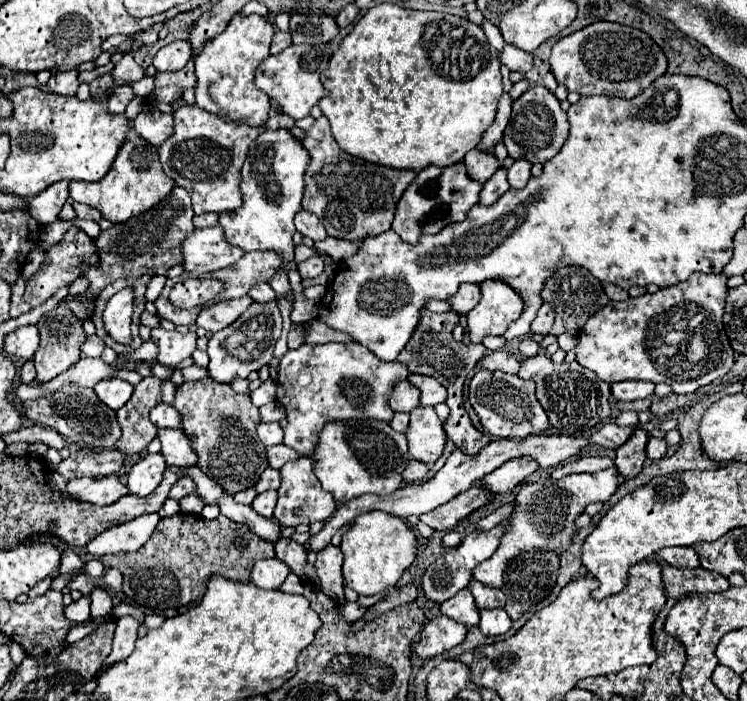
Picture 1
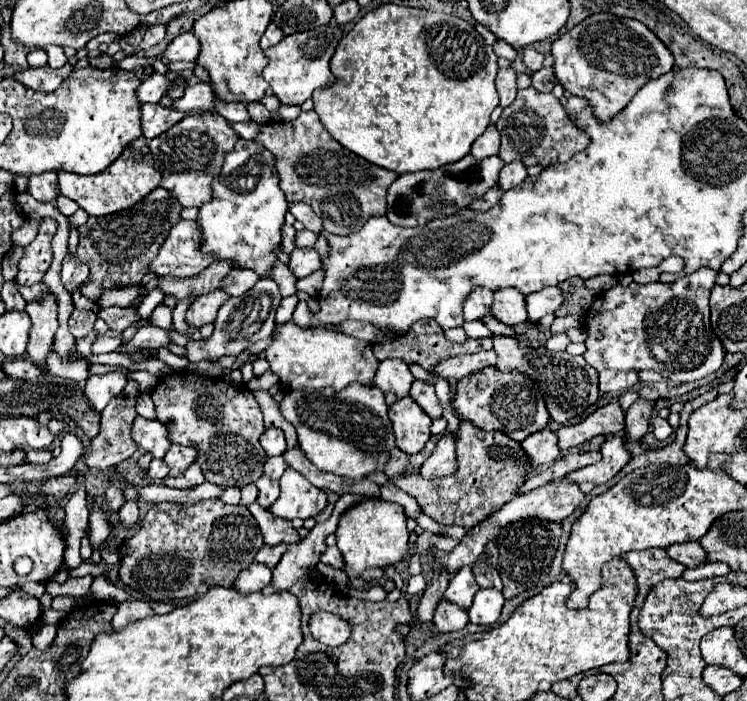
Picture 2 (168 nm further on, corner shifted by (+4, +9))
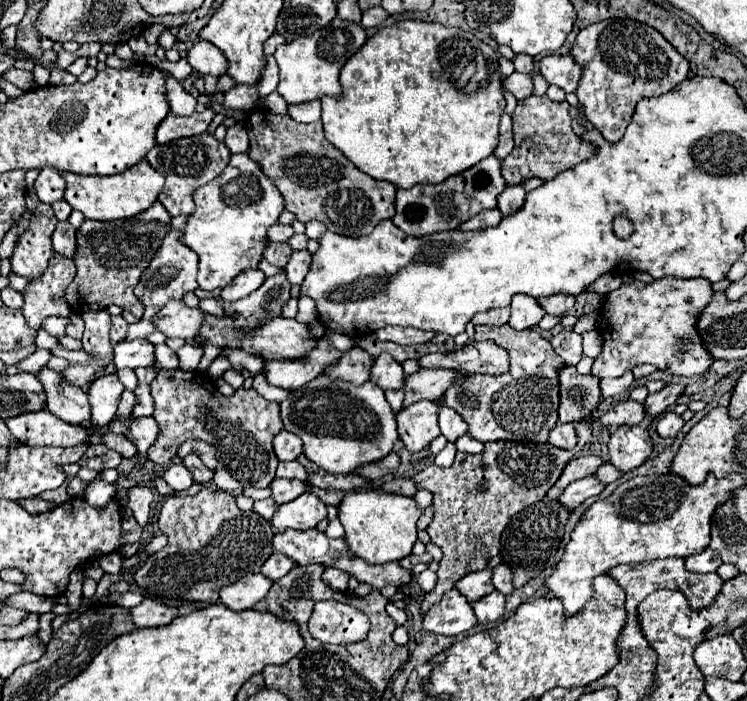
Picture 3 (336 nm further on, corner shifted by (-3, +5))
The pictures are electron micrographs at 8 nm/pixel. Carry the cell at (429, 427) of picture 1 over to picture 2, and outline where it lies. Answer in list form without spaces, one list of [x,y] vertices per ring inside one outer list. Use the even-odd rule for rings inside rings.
[[[410,396],[400,398],[398,402],[394,402],[394,404],[390,406],[388,416],[390,416],[390,420],[392,420],[392,428],[394,428],[394,436],[396,436],[396,446],[398,446],[402,452],[406,452],[406,454],[416,454],[416,452],[420,452],[420,450],[424,448],[424,444],[428,442],[428,438],[430,438],[430,424],[432,424],[430,416],[424,416],[424,410],[422,410]]]

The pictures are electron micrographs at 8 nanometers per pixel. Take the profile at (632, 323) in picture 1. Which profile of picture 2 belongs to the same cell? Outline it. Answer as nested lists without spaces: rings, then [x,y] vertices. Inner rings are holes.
[[[700,268],[700,272],[678,278],[672,284],[652,282],[652,284],[636,284],[630,286],[614,286],[602,292],[584,318],[584,330],[588,332],[586,340],[586,362],[594,366],[598,372],[602,370],[656,370],[662,378],[676,382],[700,380],[712,372],[716,372],[724,362],[724,348],[720,340],[714,336],[710,328],[710,308],[708,296],[714,286],[716,272],[710,268]],[[668,304],[668,314],[656,314]]]

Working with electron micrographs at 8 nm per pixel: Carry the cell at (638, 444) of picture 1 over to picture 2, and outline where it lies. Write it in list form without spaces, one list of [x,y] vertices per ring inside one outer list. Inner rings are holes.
[[[638,398],[626,410],[626,438],[628,440],[642,440],[642,436],[648,432],[652,408],[654,408],[654,402],[652,400]]]

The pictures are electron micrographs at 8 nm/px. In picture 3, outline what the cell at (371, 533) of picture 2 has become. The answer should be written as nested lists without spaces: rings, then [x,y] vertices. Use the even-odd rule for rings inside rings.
[[[359,490],[349,492],[339,506],[339,520],[345,528],[345,540],[349,550],[369,564],[399,562],[409,556],[417,540],[415,522],[423,512],[419,512],[417,502],[407,496],[385,494],[379,490]]]

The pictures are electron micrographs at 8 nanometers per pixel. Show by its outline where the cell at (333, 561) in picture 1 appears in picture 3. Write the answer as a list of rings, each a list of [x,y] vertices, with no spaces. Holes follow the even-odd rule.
[[[325,568],[325,572],[323,572],[323,582],[327,586],[337,588],[337,590],[345,590],[347,588],[347,580],[349,580],[349,574],[341,572],[339,568]]]

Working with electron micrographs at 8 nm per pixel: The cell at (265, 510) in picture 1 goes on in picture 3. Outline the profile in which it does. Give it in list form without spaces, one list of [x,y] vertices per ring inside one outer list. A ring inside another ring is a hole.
[[[275,478],[271,482],[271,490],[273,490],[273,500],[277,502],[277,506],[295,500],[297,496],[301,496],[305,492],[305,484],[299,480],[289,480],[289,478]]]

